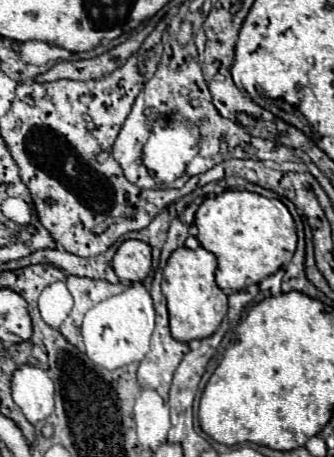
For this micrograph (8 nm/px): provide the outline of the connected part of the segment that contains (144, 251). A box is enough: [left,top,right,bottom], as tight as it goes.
[111,240,151,282]

